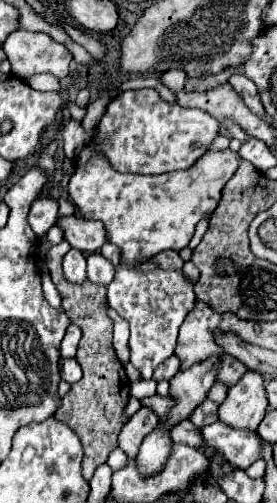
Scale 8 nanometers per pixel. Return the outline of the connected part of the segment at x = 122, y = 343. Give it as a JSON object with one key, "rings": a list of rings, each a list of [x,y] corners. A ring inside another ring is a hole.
{"rings":[[[109,308],[109,318],[115,322],[113,324],[113,348],[115,348],[117,358],[121,360],[121,364],[127,364],[129,362],[129,344],[127,344],[127,340],[129,340],[129,326],[111,308]]]}

